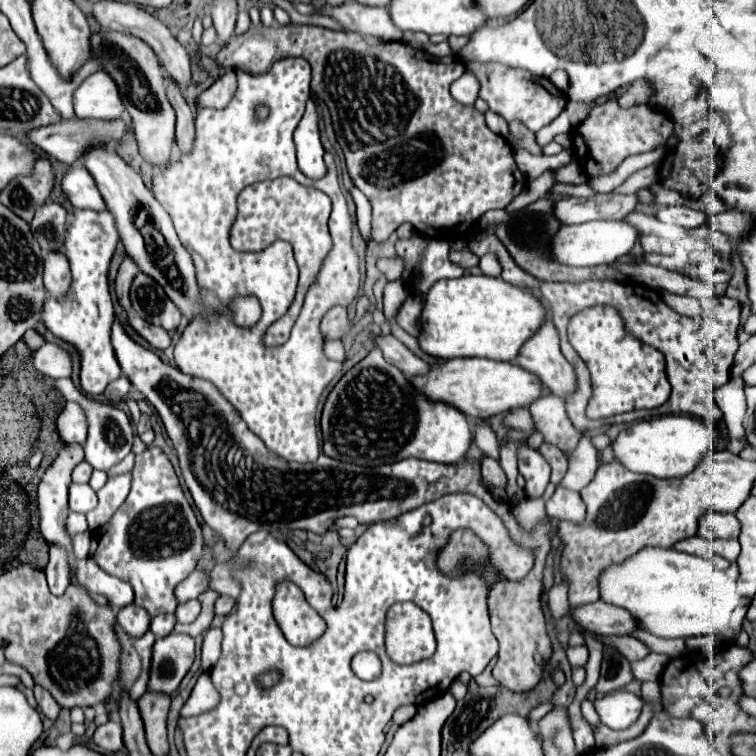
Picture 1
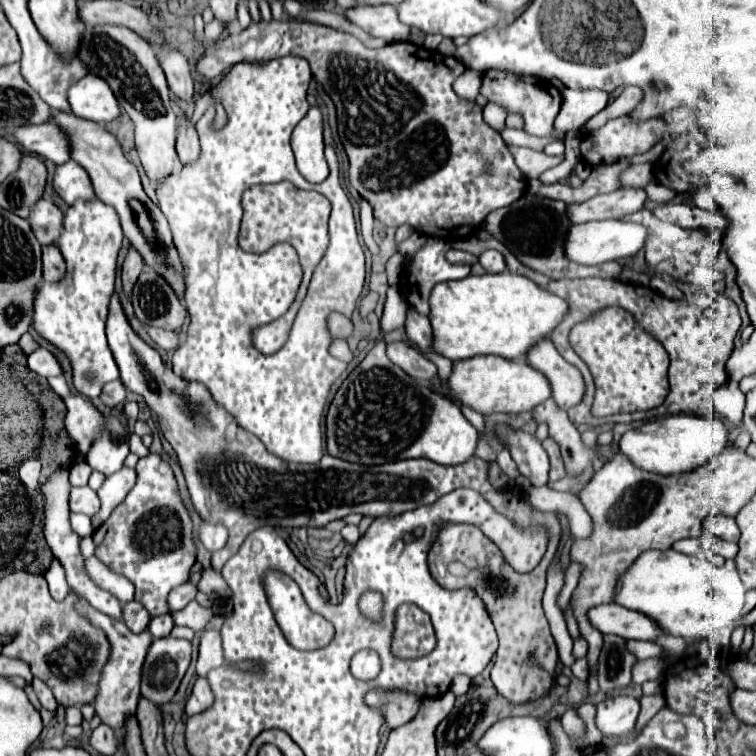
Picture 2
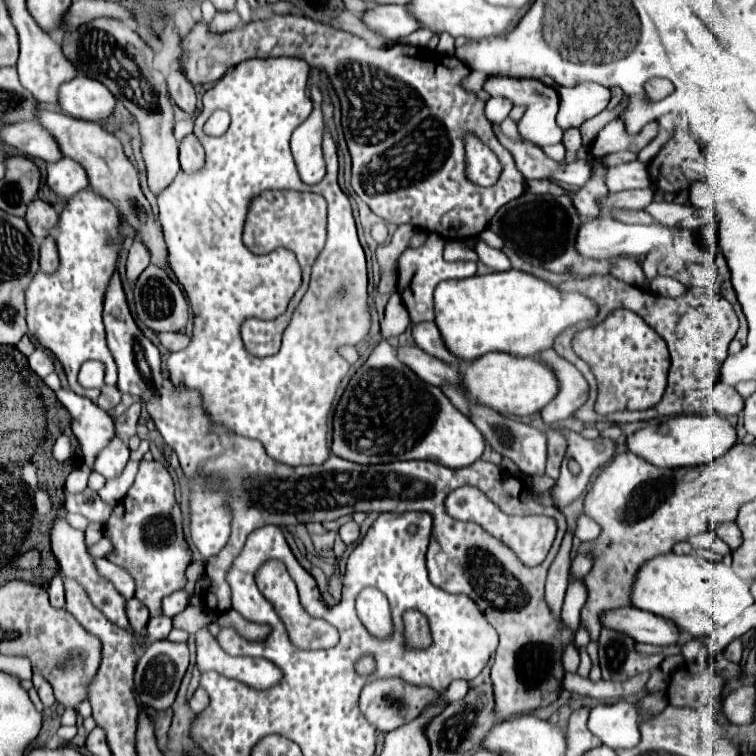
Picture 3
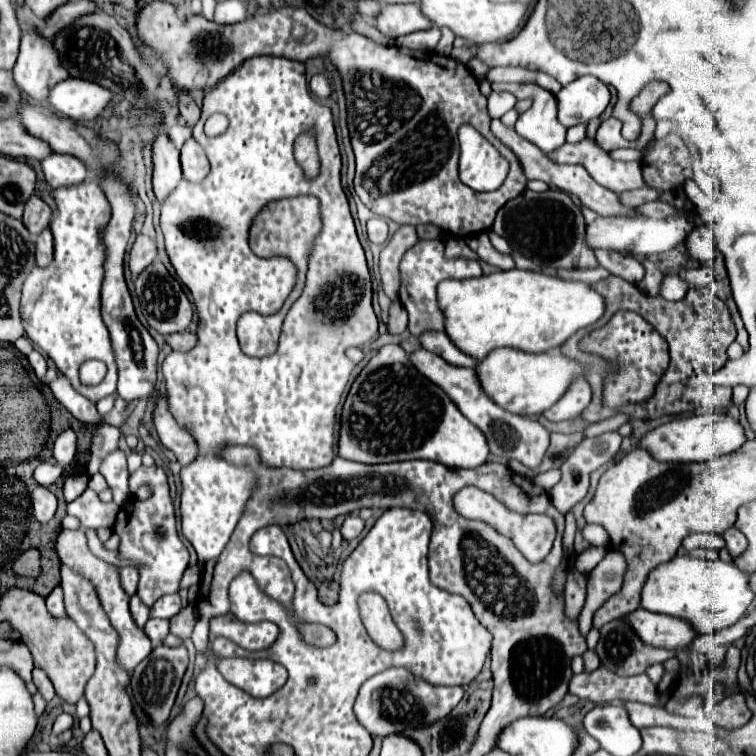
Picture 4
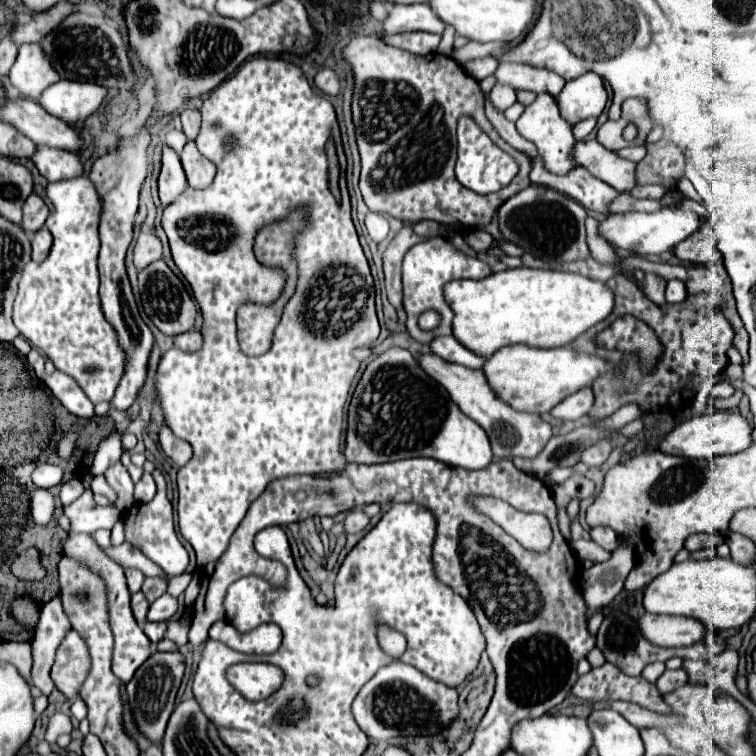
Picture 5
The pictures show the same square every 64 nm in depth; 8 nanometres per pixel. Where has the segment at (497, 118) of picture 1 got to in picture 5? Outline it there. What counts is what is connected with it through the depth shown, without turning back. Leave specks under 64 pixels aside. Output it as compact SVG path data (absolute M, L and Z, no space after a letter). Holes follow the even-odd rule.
M496 84L490 92L490 100L498 110L506 110L516 102L516 90L510 84Z

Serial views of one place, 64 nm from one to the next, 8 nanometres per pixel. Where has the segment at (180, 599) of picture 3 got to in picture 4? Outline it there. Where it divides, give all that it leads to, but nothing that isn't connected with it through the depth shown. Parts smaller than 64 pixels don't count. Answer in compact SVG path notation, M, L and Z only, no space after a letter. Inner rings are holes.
M178 594L162 596L152 606L152 618L172 618L174 614L180 612L180 608L182 608L182 604L180 604L180 596Z

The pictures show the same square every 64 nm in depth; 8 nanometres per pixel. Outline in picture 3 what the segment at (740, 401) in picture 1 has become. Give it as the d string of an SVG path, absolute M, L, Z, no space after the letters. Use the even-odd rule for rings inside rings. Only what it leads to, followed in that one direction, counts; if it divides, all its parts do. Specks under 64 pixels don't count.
M714 384L712 392L708 392L708 402L722 416L734 416L744 408L744 400L726 384Z

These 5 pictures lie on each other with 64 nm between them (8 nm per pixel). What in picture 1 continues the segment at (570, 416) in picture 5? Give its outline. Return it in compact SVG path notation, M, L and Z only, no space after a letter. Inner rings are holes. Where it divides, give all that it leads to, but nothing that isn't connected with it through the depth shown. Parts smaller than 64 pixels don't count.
M552 322L544 324L536 336L524 344L518 354L518 364L528 372L540 376L552 394L560 396L562 400L576 392L576 372L560 352L558 332Z

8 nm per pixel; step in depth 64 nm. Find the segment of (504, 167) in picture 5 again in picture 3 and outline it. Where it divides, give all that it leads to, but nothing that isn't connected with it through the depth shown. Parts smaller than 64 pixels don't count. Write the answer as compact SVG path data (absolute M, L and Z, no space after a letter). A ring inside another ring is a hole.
M466 134L464 142L466 142L466 178L472 184L490 188L492 184L496 184L502 172L498 156L474 134Z

